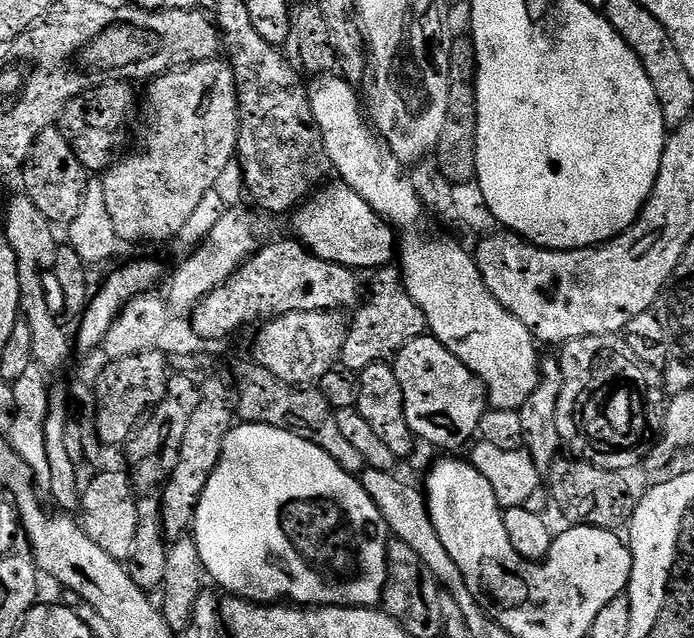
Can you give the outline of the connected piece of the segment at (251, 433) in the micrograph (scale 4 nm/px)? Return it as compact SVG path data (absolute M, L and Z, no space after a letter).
M237 423L221 447L220 461L205 490L200 496L197 514L194 517L194 539L204 563L204 571L210 580L221 584L225 593L257 602L291 602L296 606L323 606L325 608L376 608L383 601L384 587L388 581L388 545L390 533L382 518L382 510L366 494L359 479L353 473L342 470L326 450L298 438L294 433L265 424Z

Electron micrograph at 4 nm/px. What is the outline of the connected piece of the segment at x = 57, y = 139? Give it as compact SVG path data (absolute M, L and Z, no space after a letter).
M53 126L38 134L32 152L28 155L28 162L22 169L23 176L23 191L53 225L67 226L74 218L78 218L82 210L84 191L90 186L90 173L82 166L59 127Z

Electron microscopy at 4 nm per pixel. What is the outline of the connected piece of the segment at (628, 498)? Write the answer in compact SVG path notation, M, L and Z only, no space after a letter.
M557 459L546 476L546 488L548 484L552 500L560 507L561 514L576 526L588 524L591 528L623 529L631 521L638 503L637 497L632 497L629 477L622 472L611 472L596 464L587 464L584 460L564 459Z

